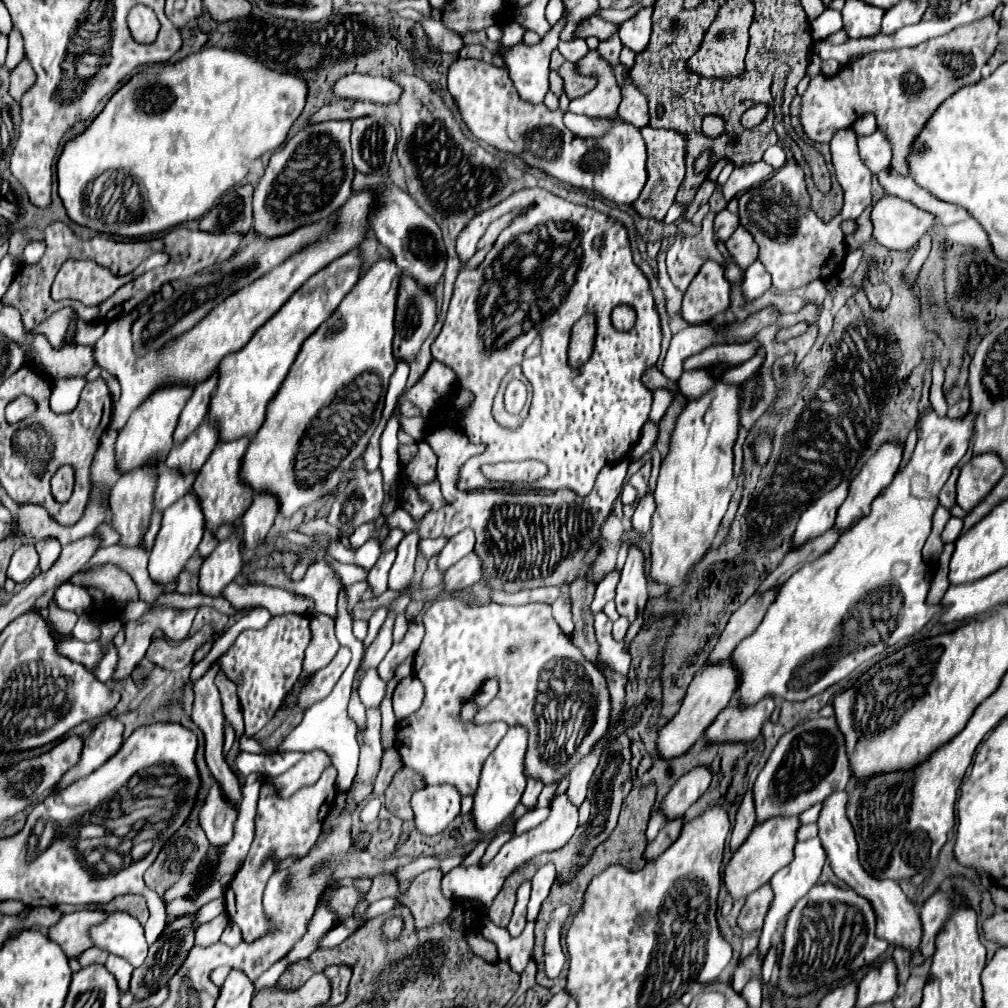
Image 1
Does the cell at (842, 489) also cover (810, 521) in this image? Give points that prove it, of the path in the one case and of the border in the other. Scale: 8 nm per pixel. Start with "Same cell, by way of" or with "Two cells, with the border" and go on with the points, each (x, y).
Same cell, by way of (820, 508)

